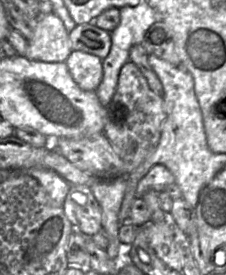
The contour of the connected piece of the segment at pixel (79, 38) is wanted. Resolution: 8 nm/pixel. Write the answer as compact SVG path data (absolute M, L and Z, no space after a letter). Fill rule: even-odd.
M93 23L76 25L68 34L71 49L82 51L105 59L110 52L111 34Z

